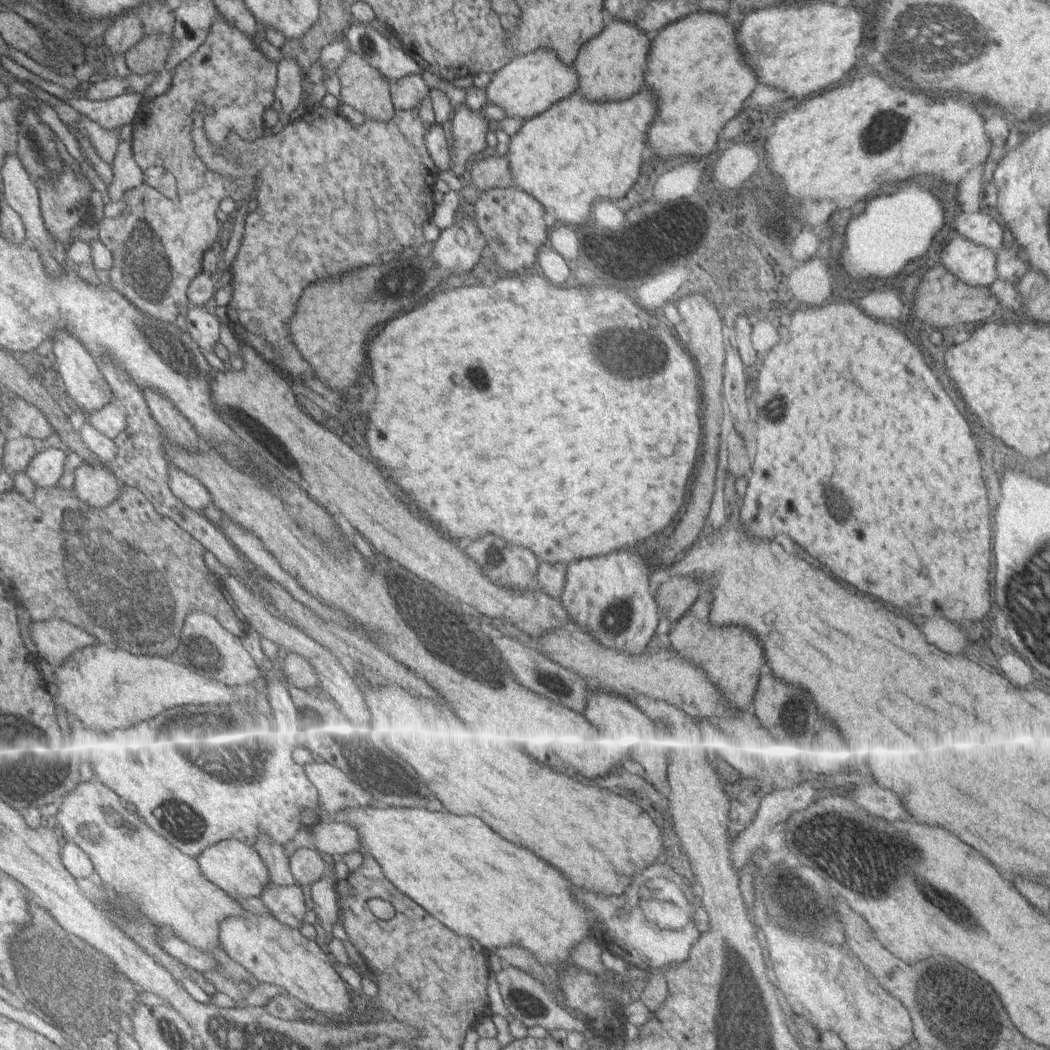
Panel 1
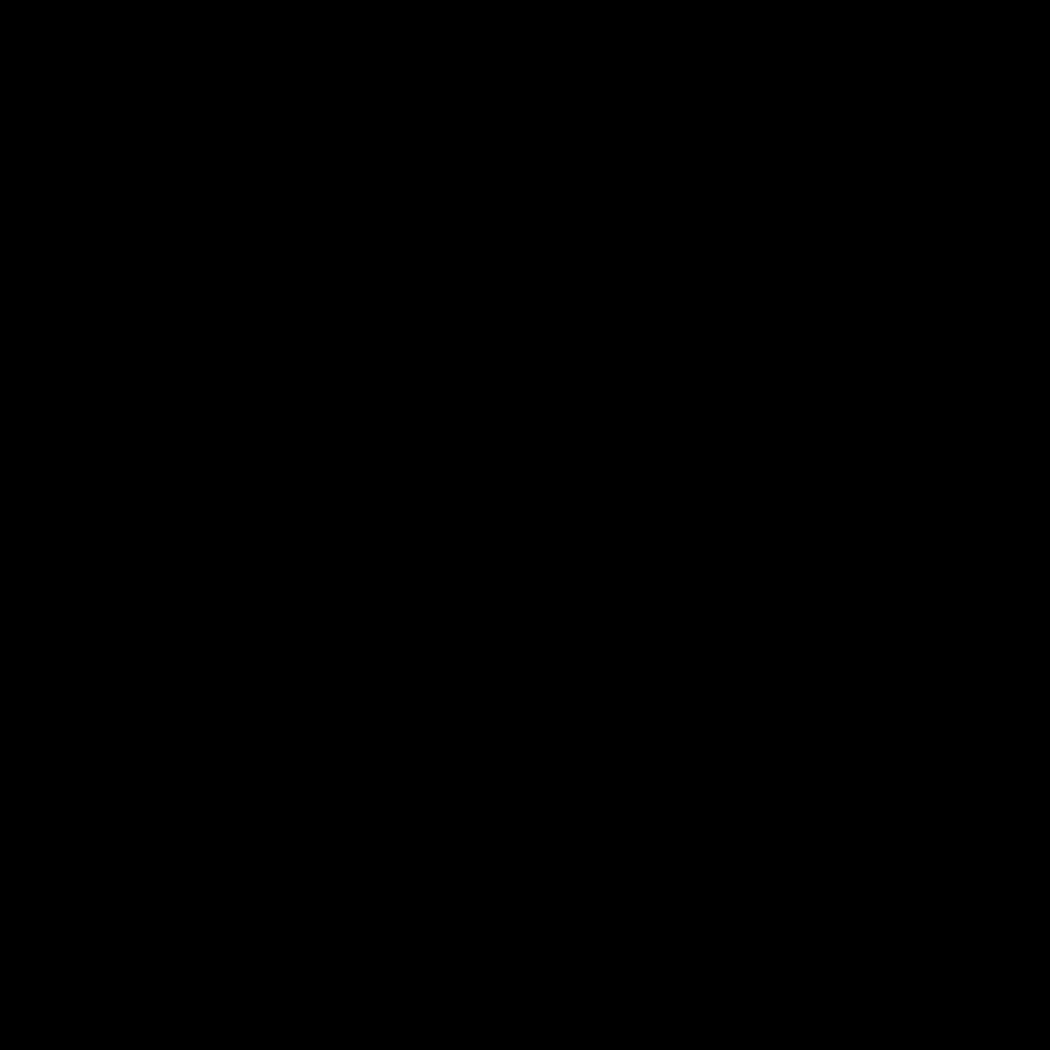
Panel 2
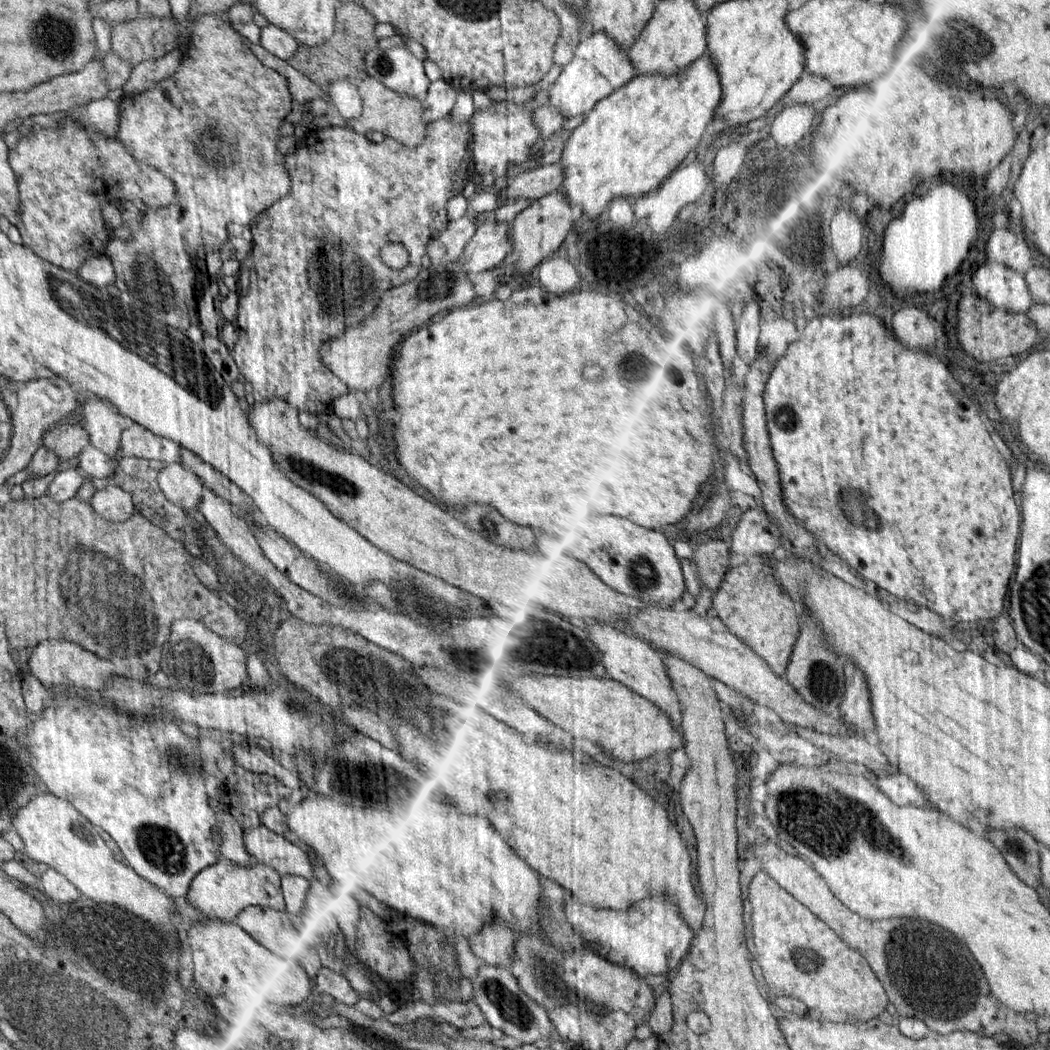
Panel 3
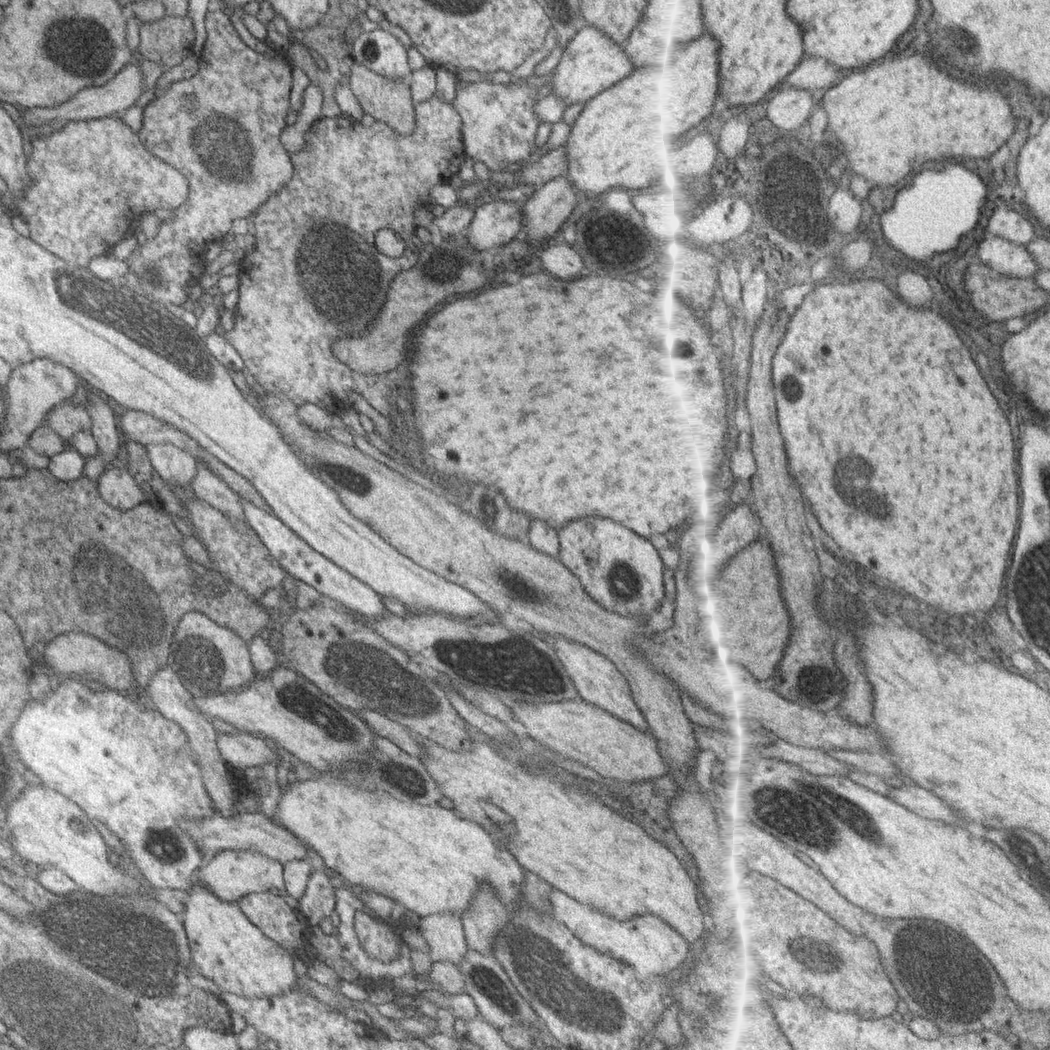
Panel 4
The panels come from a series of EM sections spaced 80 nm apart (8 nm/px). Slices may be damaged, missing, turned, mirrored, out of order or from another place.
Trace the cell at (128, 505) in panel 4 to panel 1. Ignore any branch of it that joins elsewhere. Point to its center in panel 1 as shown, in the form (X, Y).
(95, 487)

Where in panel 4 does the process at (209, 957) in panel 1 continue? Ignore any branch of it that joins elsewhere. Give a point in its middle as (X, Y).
(229, 949)

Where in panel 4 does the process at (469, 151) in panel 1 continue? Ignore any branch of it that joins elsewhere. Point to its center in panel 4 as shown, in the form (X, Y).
(499, 124)

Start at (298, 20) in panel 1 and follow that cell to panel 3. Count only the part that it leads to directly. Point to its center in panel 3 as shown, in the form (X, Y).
(294, 1)

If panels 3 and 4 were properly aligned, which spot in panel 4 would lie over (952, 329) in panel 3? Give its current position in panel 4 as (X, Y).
(952, 295)

